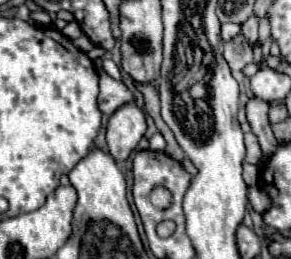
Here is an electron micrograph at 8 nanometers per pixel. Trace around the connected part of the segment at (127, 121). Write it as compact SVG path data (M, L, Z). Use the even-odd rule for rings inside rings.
M125 102L111 114L109 124L107 124L109 154L117 162L125 160L133 152L133 148L137 146L137 142L141 140L145 130L147 130L145 112L137 104Z

